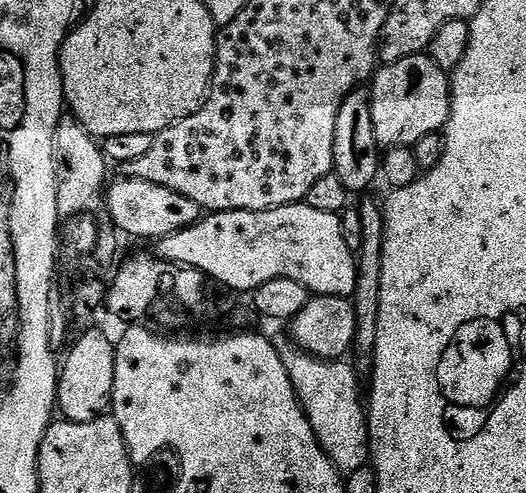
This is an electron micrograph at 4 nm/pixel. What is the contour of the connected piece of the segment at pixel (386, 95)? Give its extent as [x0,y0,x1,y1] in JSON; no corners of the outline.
[368,54,451,150]

